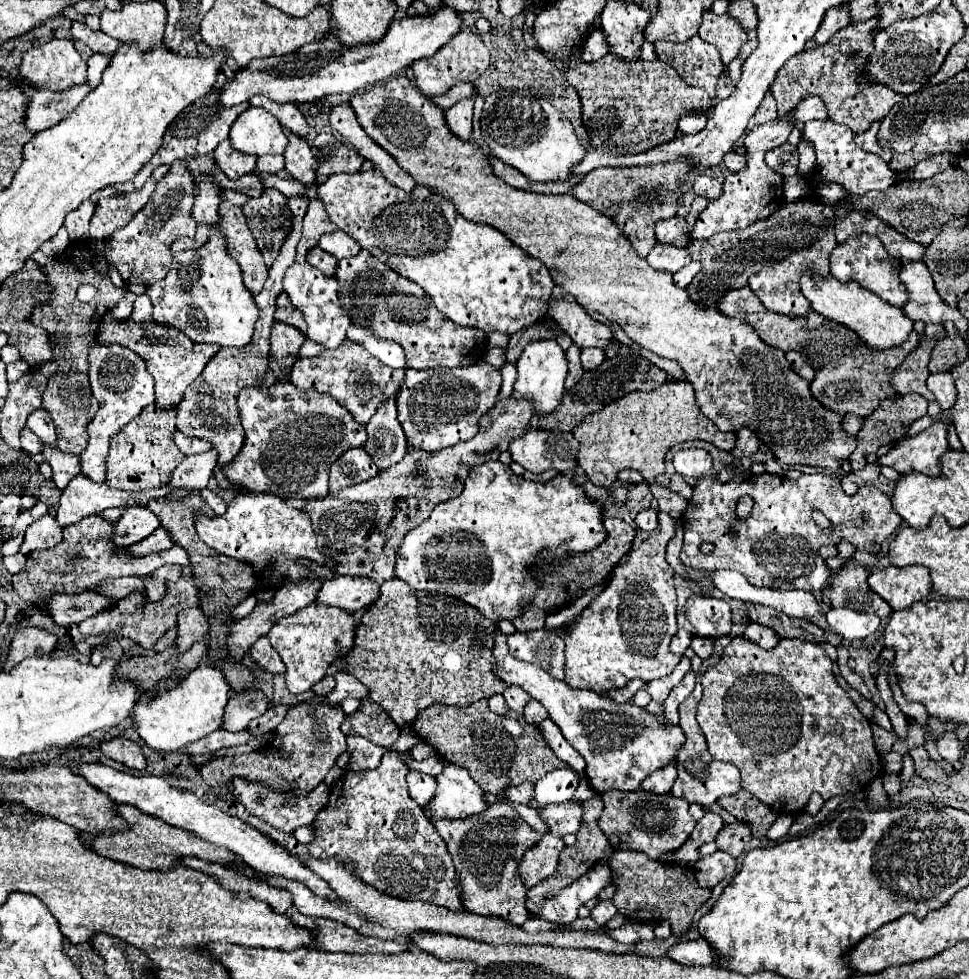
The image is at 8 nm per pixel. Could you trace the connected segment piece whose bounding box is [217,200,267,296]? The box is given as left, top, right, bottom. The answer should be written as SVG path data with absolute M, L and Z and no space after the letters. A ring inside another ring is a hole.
M231 202L219 204L219 228L227 240L227 252L239 264L243 272L243 282L251 290L251 294L259 294L263 282L267 280L267 268L263 264L263 256L255 244L251 230L247 228L247 220L239 206Z

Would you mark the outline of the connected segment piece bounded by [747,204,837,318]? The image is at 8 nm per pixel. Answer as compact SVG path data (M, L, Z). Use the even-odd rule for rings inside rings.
M825 206L823 208L823 216L827 218L827 224L829 224L829 232L817 240L815 244L811 244L809 248L803 248L795 254L789 254L787 258L779 260L777 264L773 266L767 266L763 268L761 272L749 276L749 288L757 294L759 302L771 310L771 312L777 312L777 314L785 314L785 316L791 316L791 318L797 318L797 316L807 316L807 312L811 310L811 304L807 302L807 298L801 294L799 290L799 278L803 276L803 272L809 272L809 274L815 274L819 278L827 278L829 276L829 254L831 250L837 246L837 240L835 240L835 210L833 206Z

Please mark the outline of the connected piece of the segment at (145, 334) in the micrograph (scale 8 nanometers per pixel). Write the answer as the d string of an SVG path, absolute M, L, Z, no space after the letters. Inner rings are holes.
M141 294L135 300L135 308L133 308L133 314L129 320L119 322L119 320L111 318L109 314L103 316L103 320L99 322L97 338L103 344L121 344L121 346L133 350L135 354L139 354L147 362L147 371L155 378L155 404L159 408L165 408L165 406L175 408L183 400L185 388L203 372L207 362L221 348L215 344L191 342L183 332L179 332L171 326L165 326L165 324L157 324L151 314L153 314L151 300L147 298L147 294Z

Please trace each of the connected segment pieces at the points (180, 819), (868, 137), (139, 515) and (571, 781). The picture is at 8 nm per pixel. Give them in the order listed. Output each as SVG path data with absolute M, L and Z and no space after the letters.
M79 764L79 774L87 782L91 782L97 790L105 792L113 802L131 804L131 806L139 808L141 812L145 812L145 814L157 816L157 818L161 818L163 822L167 822L171 826L177 826L177 828L189 830L193 834L199 834L199 838L235 852L239 858L243 858L247 862L249 868L253 868L257 872L259 878L267 878L267 876L289 878L289 880L301 882L313 894L337 902L337 894L327 886L327 882L323 878L319 878L313 870L309 870L299 858L289 854L289 850L275 844L269 836L261 834L253 826L239 820L237 816L231 816L231 814L223 812L219 806L211 806L211 804L201 802L189 790L175 788L167 780L157 778L157 776L129 776L129 774L123 774L123 772L117 772L117 770L109 768L105 764Z
M873 122L873 126L871 126L865 134L857 134L857 136L855 136L855 142L857 142L861 148L865 148L865 150L881 156L885 162L889 162L889 160L891 160L891 152L885 150L885 148L881 148L881 146L877 144L877 130L879 130L879 122Z
M143 506L125 508L121 516L115 520L115 530L111 540L115 542L115 546L125 548L147 538L157 528L159 528L159 518L151 510Z
M569 768L553 770L547 776L543 776L539 782L535 782L533 800L529 806L539 810L547 804L559 804L559 802L571 800L577 784L579 784L579 778L573 770L569 770Z

